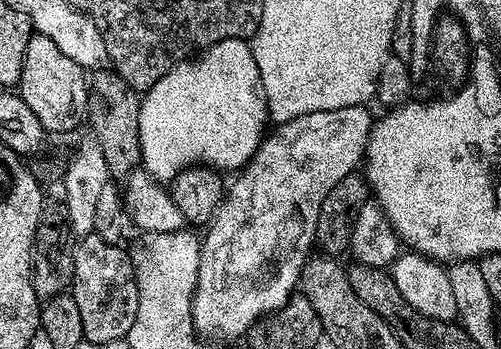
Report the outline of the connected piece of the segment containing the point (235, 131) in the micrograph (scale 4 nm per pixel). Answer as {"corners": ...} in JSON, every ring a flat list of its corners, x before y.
{"corners":[[242,38,222,40,185,62,179,62,150,89,143,91,139,104,138,136,142,168,161,184,172,183,184,170,197,164,220,172,239,171,256,154,266,134,264,125,270,122,258,64,254,64,251,45]]}

